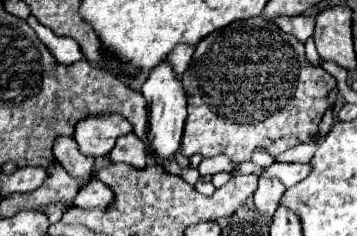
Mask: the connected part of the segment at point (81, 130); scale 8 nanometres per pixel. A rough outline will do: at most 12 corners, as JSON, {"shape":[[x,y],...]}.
{"shape":[[119,114],[83,118],[75,142],[87,156],[105,156],[131,124]]}

